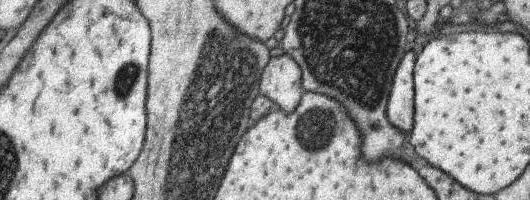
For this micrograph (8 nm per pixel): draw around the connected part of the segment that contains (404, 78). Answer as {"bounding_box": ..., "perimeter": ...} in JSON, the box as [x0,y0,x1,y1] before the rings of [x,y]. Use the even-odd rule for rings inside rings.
{"bounding_box":[386,50,415,136],"perimeter":[[[406,50],[401,56],[389,90],[386,118],[404,136],[413,125],[413,66],[415,55]]]}

